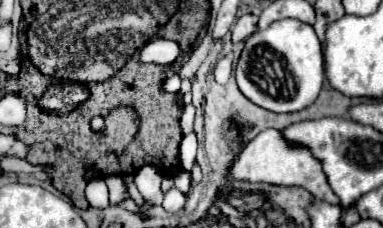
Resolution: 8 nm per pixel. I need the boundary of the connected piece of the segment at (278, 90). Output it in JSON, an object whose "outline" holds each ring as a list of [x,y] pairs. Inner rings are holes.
{"outline":[[[281,19],[271,23],[267,29],[253,33],[243,47],[239,63],[235,67],[237,85],[241,93],[251,99],[255,105],[269,109],[273,113],[291,113],[309,107],[325,81],[323,73],[323,55],[319,39],[311,25],[301,23],[297,19]],[[273,53],[281,57],[285,63],[285,75],[277,75],[273,71]]]}

